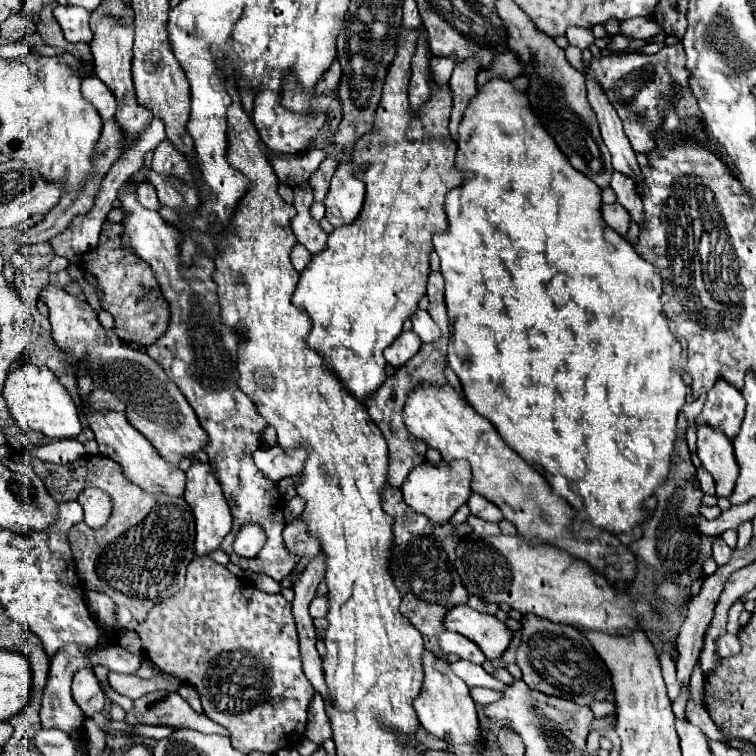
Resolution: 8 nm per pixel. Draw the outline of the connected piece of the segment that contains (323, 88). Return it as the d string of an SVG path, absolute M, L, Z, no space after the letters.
M333 60L333 64L325 70L325 74L321 76L321 80L317 84L319 86L319 92L337 92L337 84L339 84L339 78L342 76L342 70L339 61Z

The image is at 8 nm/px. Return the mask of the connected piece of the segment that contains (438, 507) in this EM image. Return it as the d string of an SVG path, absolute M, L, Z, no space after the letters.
M425 460L425 464L419 464L417 468L413 468L413 472L409 472L409 476L405 478L405 484L401 486L405 504L411 506L415 512L425 514L429 520L443 524L449 522L451 516L457 512L459 506L463 506L469 496L471 496L471 466L469 462L463 460L451 460L451 462L429 462Z

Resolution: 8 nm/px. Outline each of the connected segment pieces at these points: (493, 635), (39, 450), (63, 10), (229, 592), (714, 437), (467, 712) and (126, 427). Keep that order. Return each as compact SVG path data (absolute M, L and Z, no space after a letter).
M467 604L457 606L447 614L445 626L447 630L473 640L483 650L487 660L499 660L513 638L513 632L505 626L505 622L491 614L481 614Z
M55 440L33 448L35 458L43 462L53 462L53 464L69 464L79 460L83 454L85 454L85 448L77 440Z
M57 6L53 14L55 14L67 42L91 42L93 32L89 28L89 12L85 8Z
M197 556L187 566L187 582L181 592L153 606L141 626L137 626L137 634L143 642L145 658L157 664L161 672L189 682L199 692L207 718L231 732L233 748L239 752L249 754L259 750L275 754L275 750L285 746L291 732L297 734L305 730L307 710L315 692L301 668L299 636L291 604L281 594L265 594L209 556Z
M701 426L697 430L697 456L701 460L701 466L715 480L715 490L717 490L715 494L729 498L735 488L739 472L731 440L725 438L721 432L711 430L709 426L707 428Z
M429 650L423 652L421 666L425 672L425 680L421 686L421 694L417 696L417 700L413 700L413 708L419 716L421 726L427 732L435 734L437 738L445 740L449 746L477 742L477 738L479 738L479 716L477 716L477 708L475 708L475 702L469 694L467 684L457 674L453 674L449 662L443 656L437 656Z
M87 412L87 420L91 430L95 432L95 440L99 444L99 452L107 458L119 462L123 466L123 474L137 486L141 486L147 492L163 492L169 496L183 496L185 492L185 472L157 456L157 450L137 432L121 412L109 412L109 414L93 414Z

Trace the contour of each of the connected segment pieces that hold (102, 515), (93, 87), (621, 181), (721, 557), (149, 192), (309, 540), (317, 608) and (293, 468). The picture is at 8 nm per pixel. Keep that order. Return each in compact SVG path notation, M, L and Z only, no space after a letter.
M87 488L85 492L81 492L77 502L83 506L85 524L91 526L93 530L101 528L109 520L109 516L111 516L109 494L99 490L99 488Z
M85 76L83 84L81 84L81 92L85 96L85 100L89 100L97 112L101 114L103 120L111 120L115 116L115 108L117 102L113 98L113 92L95 76Z
M615 172L615 174L613 174L613 180L611 180L611 188L613 188L613 192L617 194L617 202L621 202L621 204L629 210L633 222L641 228L641 220L643 220L643 204L641 204L639 194L635 192L633 180L631 180L629 176L623 176L623 174Z
M717 536L717 538L713 540L713 558L715 558L715 562L717 562L719 566L727 564L729 558L731 558L731 548L723 542L721 536Z
M141 182L137 186L137 200L139 200L141 206L145 206L149 210L159 210L161 208L161 204L157 200L157 192L155 192L153 184L149 184L149 182Z
M297 516L293 522L289 522L285 526L283 538L285 538L287 550L293 554L299 554L299 556L313 558L321 550L321 548L317 548L317 540L313 540L313 536L309 536L309 532L305 532L305 520L301 520L301 516Z
M315 596L315 600L309 606L309 614L313 618L323 618L329 610L329 598L327 596Z
M281 446L259 448L253 458L255 458L257 468L267 478L271 478L273 482L279 482L285 476L293 476L301 472L301 464L305 464L305 450L297 448L297 452L287 454Z

